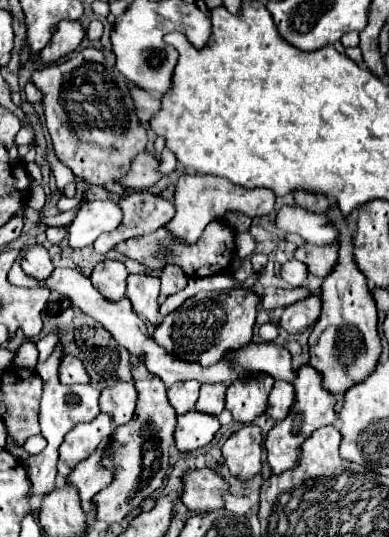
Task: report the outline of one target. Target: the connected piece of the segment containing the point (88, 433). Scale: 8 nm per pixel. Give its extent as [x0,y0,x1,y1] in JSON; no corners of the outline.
[59,413,115,475]

